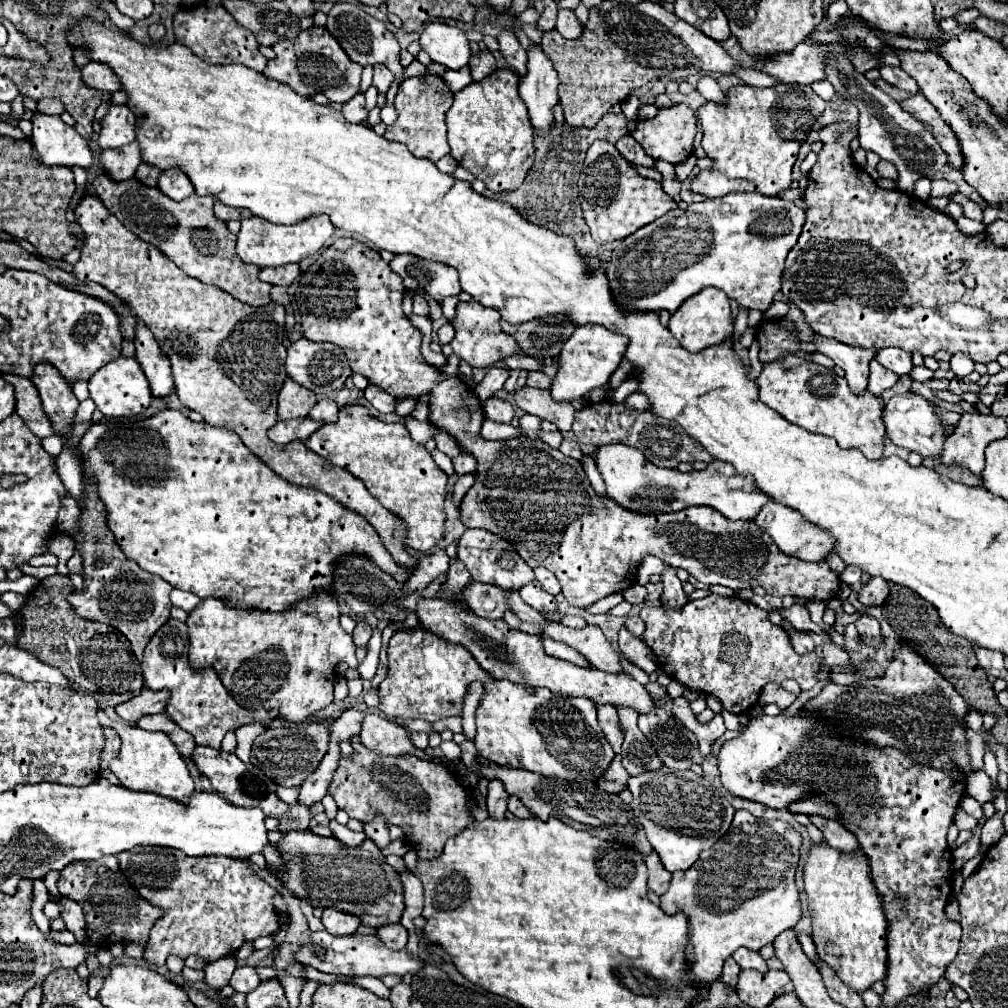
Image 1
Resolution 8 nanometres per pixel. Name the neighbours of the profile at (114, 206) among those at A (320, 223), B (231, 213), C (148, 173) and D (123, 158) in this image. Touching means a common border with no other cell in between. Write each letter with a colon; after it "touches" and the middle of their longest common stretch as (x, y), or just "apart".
A: touches (242, 259)
B: touches (215, 214)
C: touches (143, 184)
D: touches (114, 179)

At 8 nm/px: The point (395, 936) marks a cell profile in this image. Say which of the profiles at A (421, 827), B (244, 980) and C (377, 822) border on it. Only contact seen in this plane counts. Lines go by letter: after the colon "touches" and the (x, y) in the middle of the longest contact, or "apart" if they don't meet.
A: apart
B: apart
C: apart

